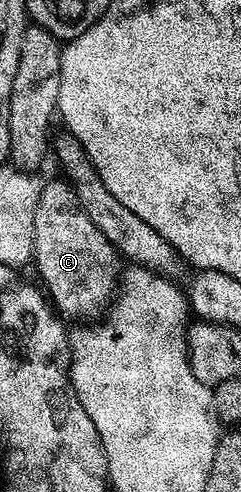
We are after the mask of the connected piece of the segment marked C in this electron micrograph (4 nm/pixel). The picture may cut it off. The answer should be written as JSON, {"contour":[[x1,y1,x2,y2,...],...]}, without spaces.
{"contour":[[48,180,41,199,37,199,37,211,33,215,33,266,60,318,75,321,71,323,95,323,106,314,116,296,121,265,109,239,105,239,105,235,93,227,93,219,85,215,74,188,66,180,58,180]]}

